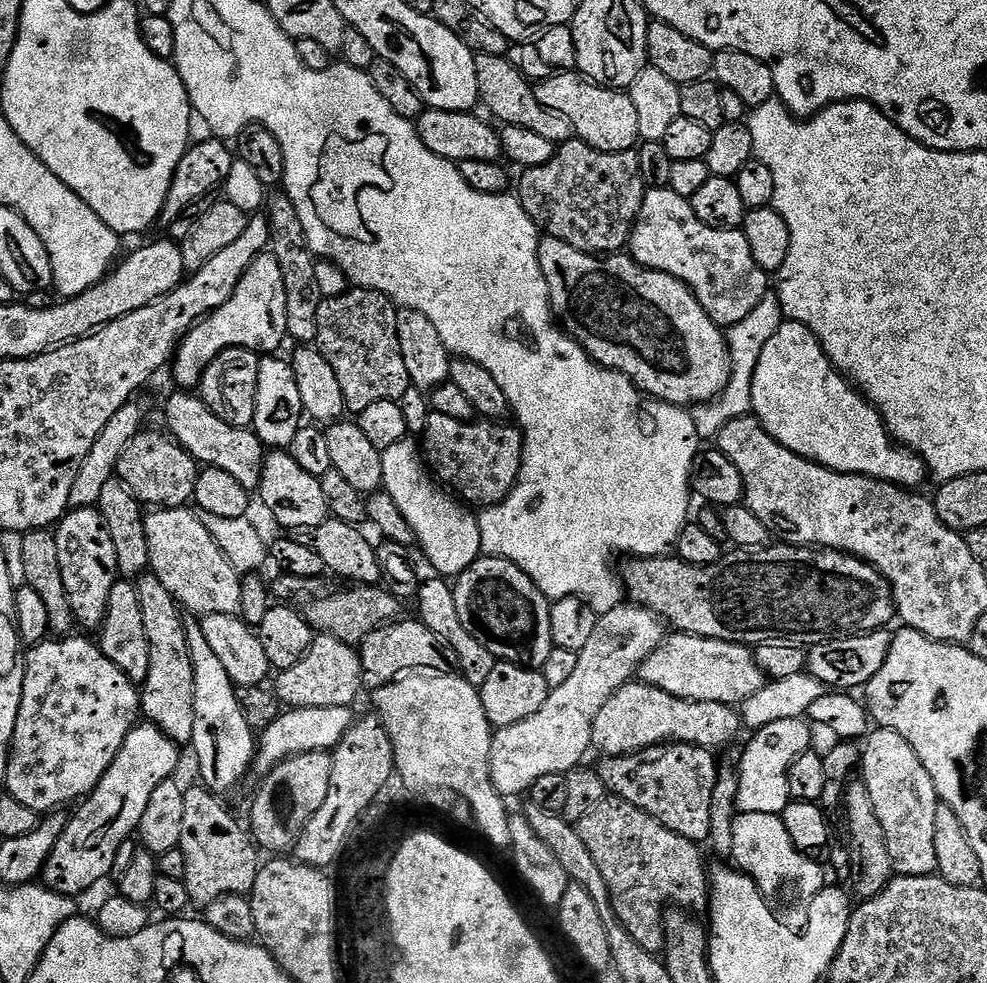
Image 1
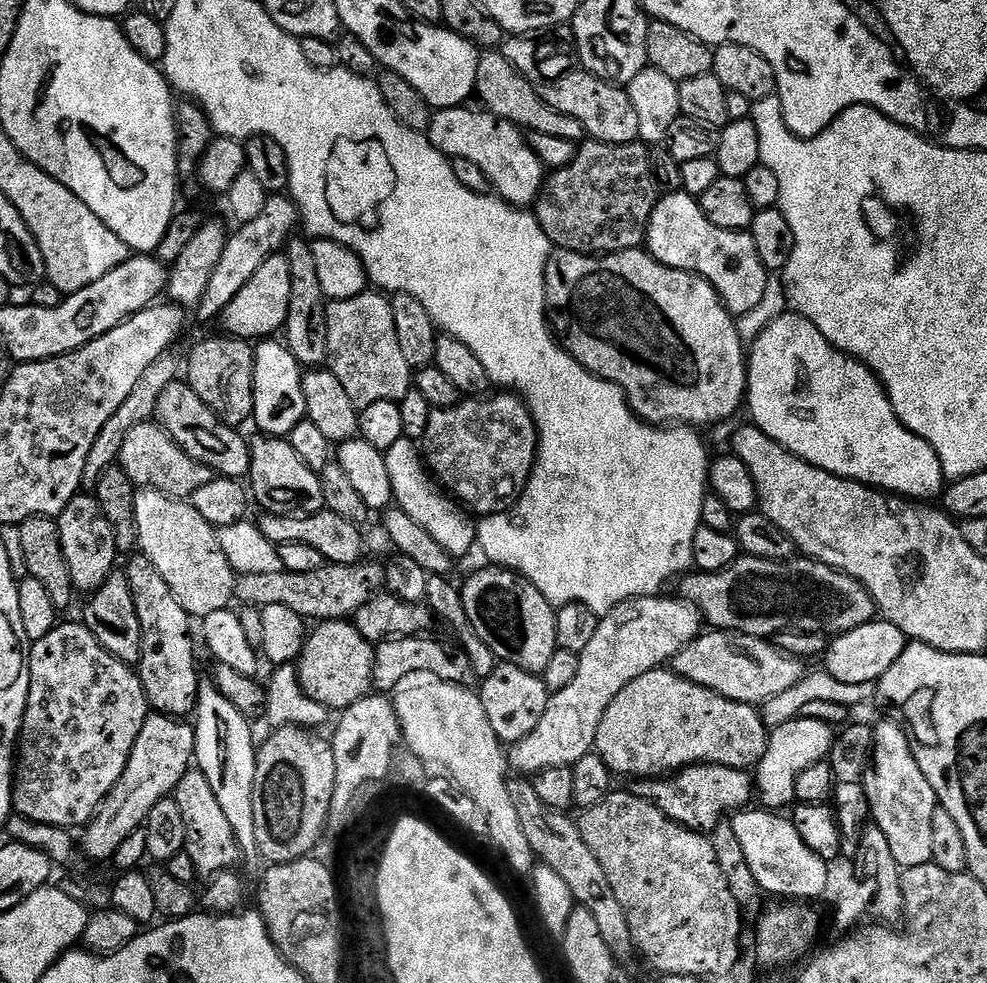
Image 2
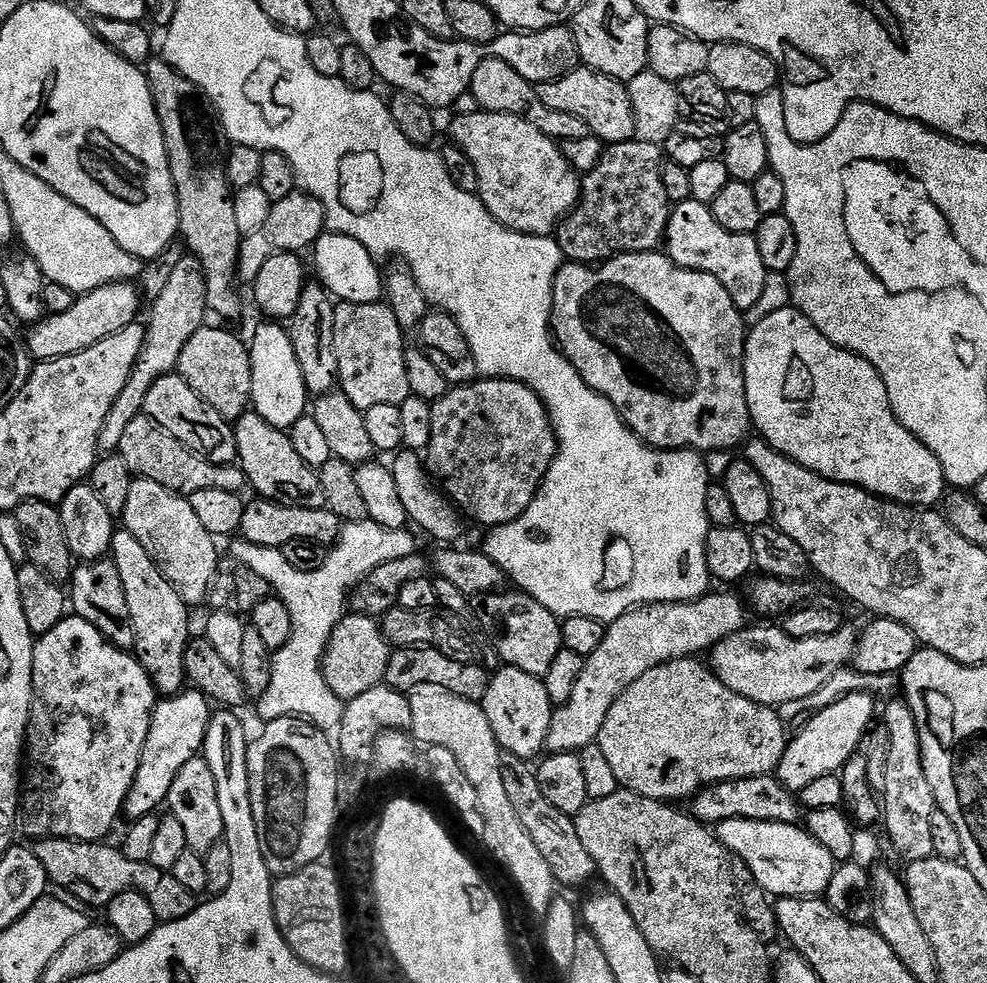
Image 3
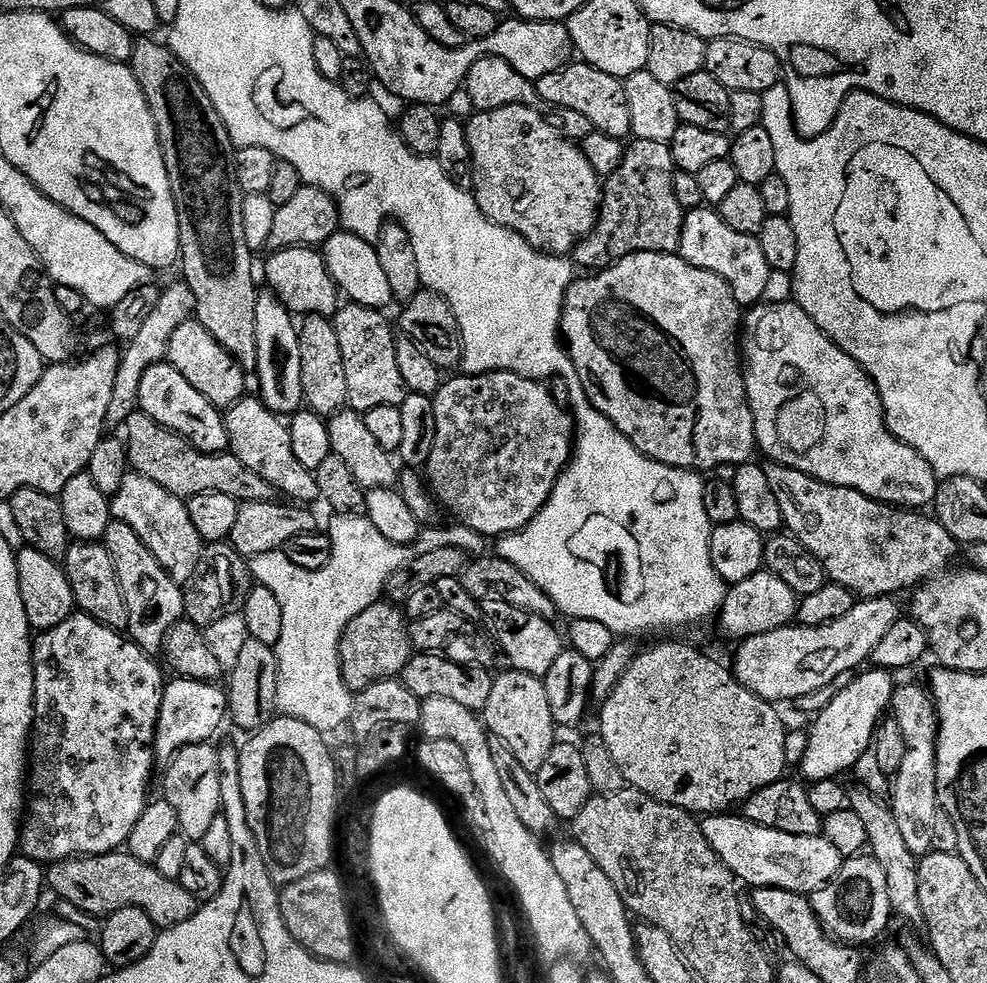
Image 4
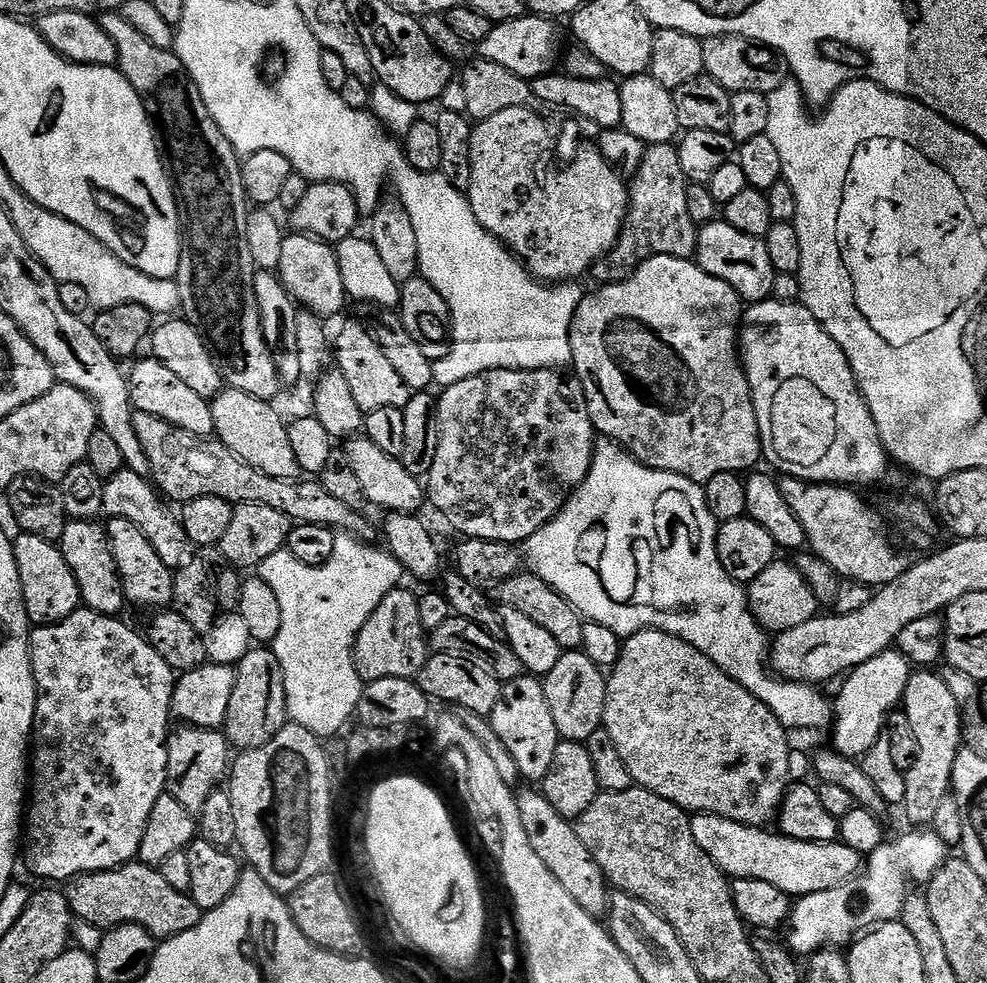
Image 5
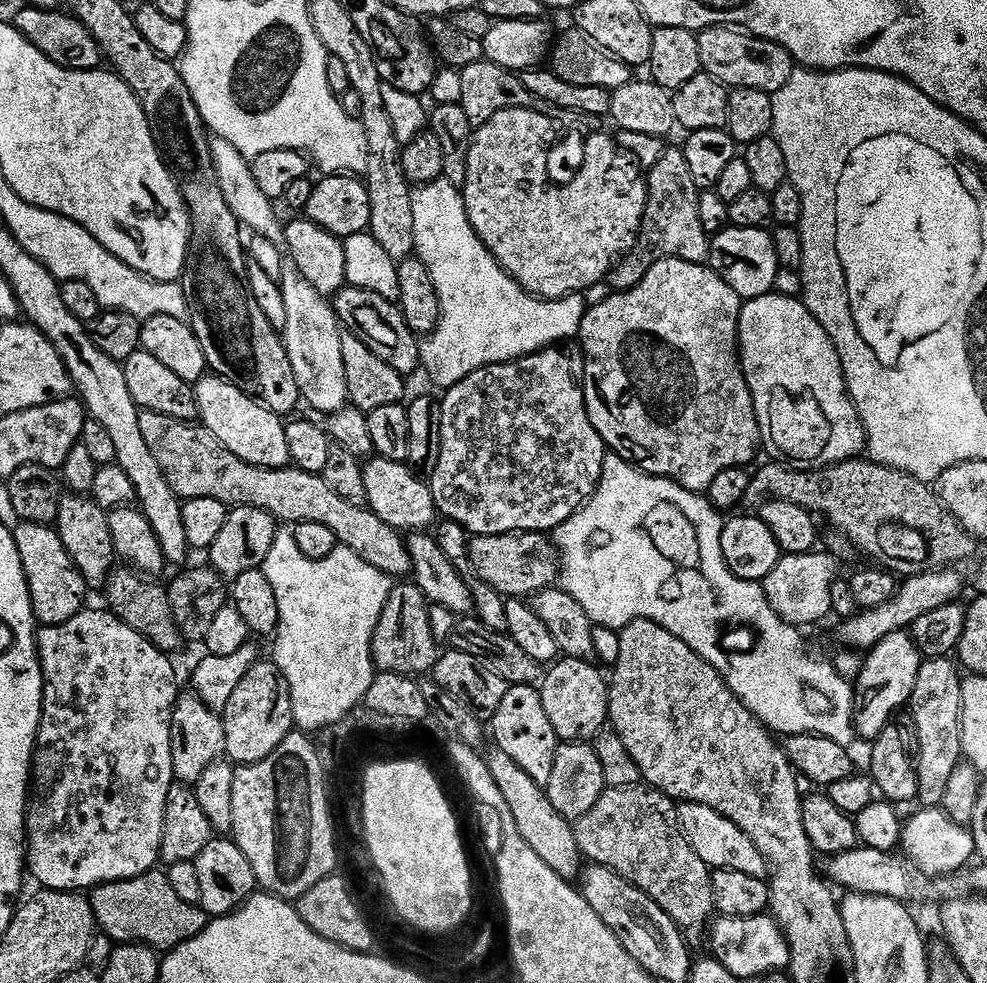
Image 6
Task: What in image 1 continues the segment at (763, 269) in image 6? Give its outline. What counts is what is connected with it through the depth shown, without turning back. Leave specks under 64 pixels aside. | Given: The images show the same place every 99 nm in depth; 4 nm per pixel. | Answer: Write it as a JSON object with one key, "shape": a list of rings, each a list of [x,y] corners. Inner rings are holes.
{"shape":[[[669,187],[648,188],[645,191],[642,210],[632,228],[630,255],[643,268],[665,272],[681,280],[695,294],[712,321],[725,330],[742,322],[742,318],[746,318],[746,314],[750,314],[750,310],[754,310],[754,306],[758,306],[758,302],[762,302],[762,298],[770,291],[769,273],[764,272],[758,262],[754,262],[754,253],[751,252],[750,242],[746,242],[743,231],[706,226],[706,222],[702,222],[698,214],[694,214],[692,201],[674,194]]]}

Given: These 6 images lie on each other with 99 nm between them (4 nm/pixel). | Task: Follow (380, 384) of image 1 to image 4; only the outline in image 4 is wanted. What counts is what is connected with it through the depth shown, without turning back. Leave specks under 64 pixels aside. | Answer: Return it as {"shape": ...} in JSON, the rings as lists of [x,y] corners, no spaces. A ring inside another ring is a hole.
{"shape":[[[348,302],[334,317],[338,347],[342,349],[342,366],[346,366],[348,408],[353,412],[363,414],[377,406],[399,408],[400,403],[410,395],[406,382],[402,382],[402,373],[398,370],[398,336],[393,321],[391,324],[384,315],[381,309]]]}

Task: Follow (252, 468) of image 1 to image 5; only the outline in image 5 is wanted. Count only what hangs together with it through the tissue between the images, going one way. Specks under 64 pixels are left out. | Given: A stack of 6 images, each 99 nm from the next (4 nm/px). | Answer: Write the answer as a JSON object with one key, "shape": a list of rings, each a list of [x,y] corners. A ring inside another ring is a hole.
{"shape":[[[155,358],[140,360],[133,366],[128,377],[128,398],[132,401],[132,407],[137,412],[154,414],[154,418],[162,418],[182,430],[186,430],[195,436],[211,437],[214,433],[214,414],[212,405],[202,394],[190,390],[186,382],[180,381],[167,366]]]}

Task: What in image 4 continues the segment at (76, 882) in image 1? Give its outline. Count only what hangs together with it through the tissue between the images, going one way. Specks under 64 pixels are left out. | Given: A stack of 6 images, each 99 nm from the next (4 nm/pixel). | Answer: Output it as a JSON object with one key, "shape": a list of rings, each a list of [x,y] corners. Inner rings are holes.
{"shape":[[[172,678],[164,685],[162,710],[156,727],[156,759],[161,765],[172,763],[186,746],[207,744],[229,715],[228,693],[219,683],[207,684]]]}

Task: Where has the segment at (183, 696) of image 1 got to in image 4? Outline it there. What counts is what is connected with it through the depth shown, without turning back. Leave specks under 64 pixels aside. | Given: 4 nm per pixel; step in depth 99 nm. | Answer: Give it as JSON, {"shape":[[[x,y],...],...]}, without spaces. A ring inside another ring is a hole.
{"shape":[[[113,520],[109,524],[103,538],[104,549],[114,558],[114,570],[118,574],[118,582],[122,586],[122,598],[126,598],[126,610],[130,614],[127,635],[136,645],[156,658],[164,651],[164,643],[174,626],[184,615],[184,588],[174,583],[170,574],[150,554],[146,542],[126,526],[126,522]]]}

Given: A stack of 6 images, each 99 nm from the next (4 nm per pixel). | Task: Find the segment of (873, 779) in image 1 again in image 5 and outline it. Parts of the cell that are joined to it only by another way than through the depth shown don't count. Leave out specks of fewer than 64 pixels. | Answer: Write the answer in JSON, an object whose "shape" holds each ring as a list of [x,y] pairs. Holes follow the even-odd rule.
{"shape":[[[916,670],[909,675],[904,691],[902,709],[908,719],[908,728],[916,739],[916,761],[907,765],[906,798],[902,811],[908,815],[912,826],[931,826],[934,814],[938,814],[938,805],[950,795],[952,771],[960,744],[960,708],[961,701],[954,698],[947,679],[939,676],[936,670]]]}

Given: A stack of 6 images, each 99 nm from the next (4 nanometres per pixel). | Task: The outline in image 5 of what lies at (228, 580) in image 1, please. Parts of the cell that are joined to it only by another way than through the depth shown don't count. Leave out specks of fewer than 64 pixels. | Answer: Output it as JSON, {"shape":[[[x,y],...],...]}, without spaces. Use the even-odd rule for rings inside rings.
{"shape":[[[125,467],[118,474],[105,479],[102,506],[105,517],[126,518],[134,522],[134,526],[138,526],[138,530],[146,534],[150,546],[158,550],[158,558],[162,558],[168,568],[179,569],[189,559],[188,535],[173,505],[145,477],[134,474],[134,470]]]}

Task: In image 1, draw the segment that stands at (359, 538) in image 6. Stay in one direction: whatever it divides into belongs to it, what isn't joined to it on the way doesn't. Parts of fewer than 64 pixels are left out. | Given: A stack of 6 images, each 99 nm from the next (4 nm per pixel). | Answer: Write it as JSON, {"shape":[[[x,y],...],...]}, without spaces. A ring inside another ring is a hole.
{"shape":[[[141,430],[137,436],[122,450],[122,458],[118,458],[116,476],[140,500],[141,505],[158,508],[183,508],[195,497],[198,478],[202,471],[201,465],[186,451],[181,444],[177,444],[171,435],[160,432]]]}

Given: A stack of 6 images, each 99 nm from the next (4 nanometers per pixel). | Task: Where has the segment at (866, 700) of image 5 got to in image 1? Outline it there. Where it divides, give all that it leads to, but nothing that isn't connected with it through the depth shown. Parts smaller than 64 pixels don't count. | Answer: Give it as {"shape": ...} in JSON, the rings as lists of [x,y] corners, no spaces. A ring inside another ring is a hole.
{"shape":[[[782,718],[782,722],[770,722],[770,726],[762,726],[751,733],[752,741],[738,756],[737,813],[774,814],[780,816],[790,803],[788,795],[788,771],[795,760],[813,747],[813,725],[807,719]]]}

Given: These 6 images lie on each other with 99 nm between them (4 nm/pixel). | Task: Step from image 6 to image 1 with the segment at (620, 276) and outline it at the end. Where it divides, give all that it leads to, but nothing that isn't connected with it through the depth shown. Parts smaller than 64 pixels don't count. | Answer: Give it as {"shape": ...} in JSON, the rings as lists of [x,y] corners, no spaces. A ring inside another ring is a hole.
{"shape":[[[573,138],[571,140],[565,140],[563,144],[557,147],[554,158],[550,158],[550,162],[546,162],[542,166],[525,168],[523,169],[522,175],[524,175],[524,177],[518,180],[518,188],[520,184],[520,192],[518,191],[519,202],[526,210],[526,214],[530,214],[530,218],[536,223],[537,229],[539,229],[544,236],[553,236],[562,242],[566,242],[570,246],[574,246],[574,250],[582,250],[586,254],[601,258],[609,254],[619,253],[621,250],[629,247],[632,239],[632,228],[636,225],[636,219],[642,210],[642,202],[644,201],[644,193],[646,191],[646,185],[642,178],[642,166],[638,166],[638,151],[603,152],[594,146],[590,146],[584,140]]]}

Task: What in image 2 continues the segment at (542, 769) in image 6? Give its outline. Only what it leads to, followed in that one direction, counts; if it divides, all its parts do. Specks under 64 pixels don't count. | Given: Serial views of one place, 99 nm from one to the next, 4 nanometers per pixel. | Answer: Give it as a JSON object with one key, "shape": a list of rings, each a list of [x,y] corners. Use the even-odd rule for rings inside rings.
{"shape":[[[500,662],[497,663],[494,674],[483,677],[478,695],[482,702],[482,710],[486,710],[486,718],[490,718],[494,734],[505,745],[511,746],[526,738],[526,734],[534,734],[538,722],[542,722],[542,714],[546,714],[550,693],[537,673]]]}

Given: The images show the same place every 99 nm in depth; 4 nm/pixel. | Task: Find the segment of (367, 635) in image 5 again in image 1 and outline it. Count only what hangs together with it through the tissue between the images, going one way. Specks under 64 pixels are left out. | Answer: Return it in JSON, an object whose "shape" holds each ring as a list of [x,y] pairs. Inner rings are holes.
{"shape":[[[327,634],[317,635],[303,658],[294,662],[294,666],[277,671],[275,676],[276,698],[288,708],[346,708],[355,705],[364,688],[365,678],[359,651],[353,645]]]}

